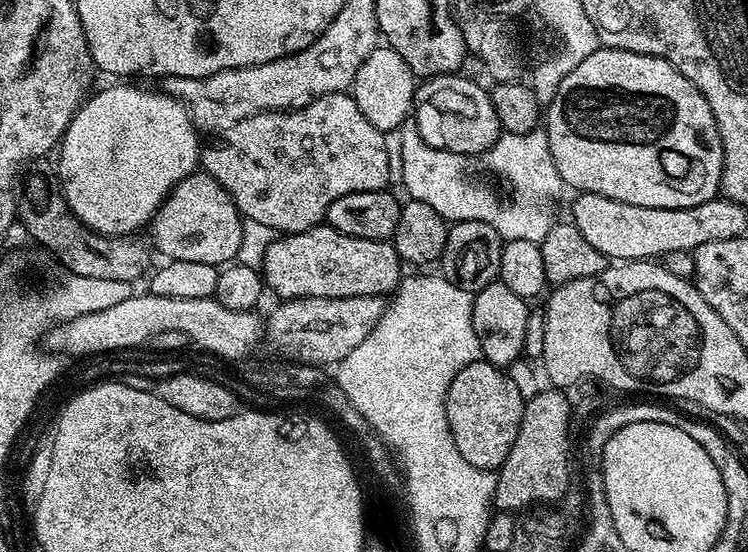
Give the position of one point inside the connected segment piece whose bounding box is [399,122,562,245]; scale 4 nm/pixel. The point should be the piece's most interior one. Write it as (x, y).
(524, 161)

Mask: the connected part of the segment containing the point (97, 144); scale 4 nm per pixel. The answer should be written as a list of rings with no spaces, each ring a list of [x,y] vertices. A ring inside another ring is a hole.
[[[112,82],[109,88],[104,88],[101,92],[93,91],[91,95],[81,103],[79,110],[74,114],[74,118],[70,122],[66,133],[66,142],[61,143],[58,148],[58,153],[60,152],[60,173],[58,173],[58,179],[62,185],[64,197],[68,199],[68,209],[80,219],[81,224],[86,225],[88,228],[91,228],[103,236],[111,237],[136,234],[138,233],[136,231],[138,231],[143,224],[144,227],[151,225],[152,217],[155,216],[156,211],[162,206],[164,199],[172,193],[172,187],[197,171],[198,165],[202,160],[202,143],[200,144],[202,136],[196,125],[193,124],[192,114],[188,111],[186,105],[183,104],[179,98],[169,96],[168,93],[163,90],[151,92],[148,88],[135,88],[132,84],[135,83]]]

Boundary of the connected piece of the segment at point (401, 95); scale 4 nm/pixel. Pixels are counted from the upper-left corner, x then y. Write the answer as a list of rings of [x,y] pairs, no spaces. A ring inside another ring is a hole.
[[[380,44],[358,68],[350,92],[367,121],[385,133],[399,129],[407,121],[406,114],[409,115],[413,109],[417,87],[418,78],[406,64],[406,60],[388,45]]]

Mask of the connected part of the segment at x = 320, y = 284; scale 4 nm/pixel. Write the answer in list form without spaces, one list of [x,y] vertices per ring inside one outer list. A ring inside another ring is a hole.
[[[317,226],[305,232],[284,234],[275,240],[264,255],[262,275],[267,291],[280,300],[387,297],[402,279],[400,268],[400,255],[388,240],[350,238],[333,228]]]

